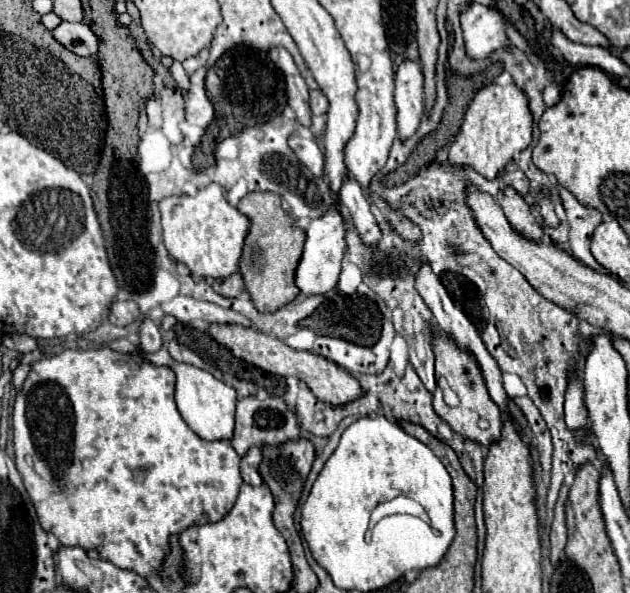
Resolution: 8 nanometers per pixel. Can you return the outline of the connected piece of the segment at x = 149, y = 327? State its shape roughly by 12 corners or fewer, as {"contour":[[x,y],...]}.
{"contour":[[149,318],[141,322],[141,350],[163,346],[159,328]]}

